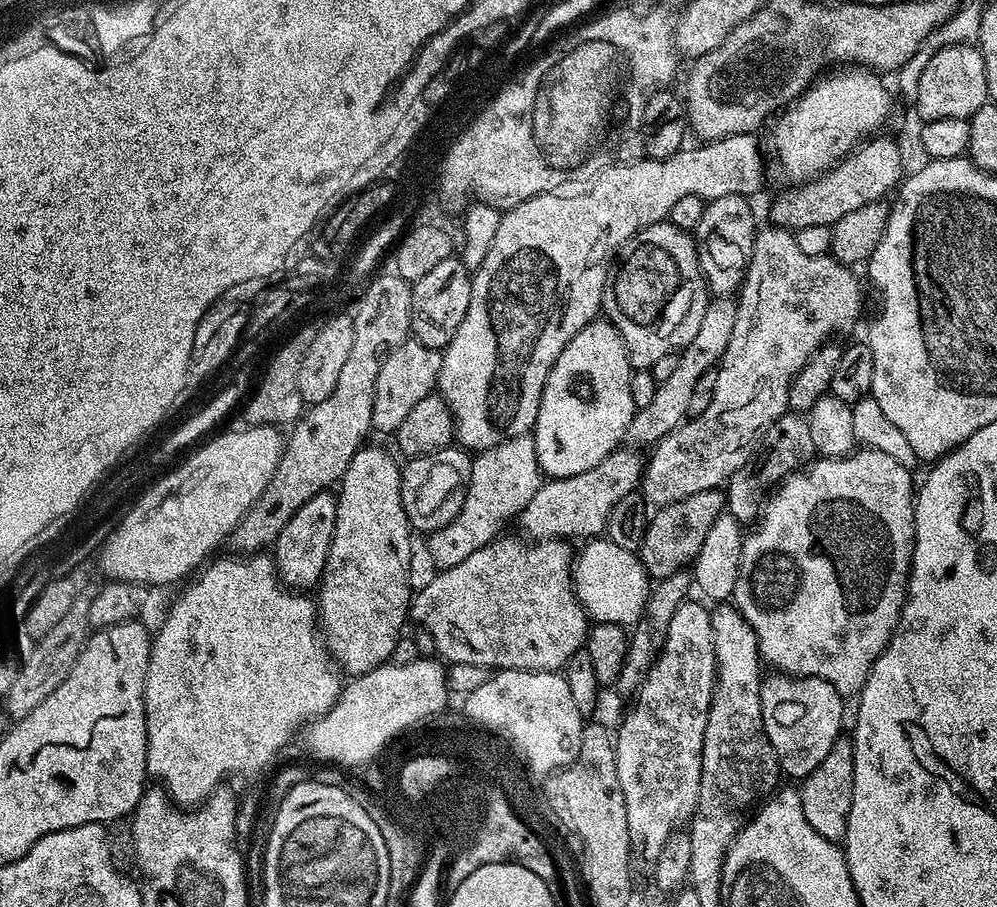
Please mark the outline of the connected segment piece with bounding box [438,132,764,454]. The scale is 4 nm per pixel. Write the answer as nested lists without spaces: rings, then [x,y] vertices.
[[[743,132],[721,140],[697,143],[697,148],[685,146],[665,160],[645,158],[629,164],[612,162],[591,179],[587,187],[584,188],[589,187],[585,192],[576,192],[573,196],[545,192],[542,196],[532,196],[526,202],[507,209],[501,215],[498,234],[494,234],[494,242],[490,242],[490,250],[486,250],[486,258],[482,258],[482,266],[475,269],[472,289],[470,290],[470,307],[466,309],[466,318],[462,318],[462,326],[458,326],[458,334],[454,334],[454,338],[450,338],[447,348],[443,349],[442,352],[438,392],[444,397],[444,401],[448,403],[448,408],[452,412],[454,440],[459,447],[469,453],[479,454],[506,442],[510,438],[531,433],[535,429],[544,383],[558,358],[558,354],[562,354],[566,342],[570,342],[570,338],[574,338],[574,334],[578,334],[578,330],[582,330],[590,321],[601,315],[604,284],[610,275],[609,261],[617,255],[619,249],[623,248],[636,233],[641,232],[646,226],[667,221],[670,210],[674,210],[674,202],[680,201],[681,198],[697,196],[705,202],[711,202],[723,196],[751,197],[751,192],[758,191],[764,184],[764,156],[760,153],[760,144],[755,140],[756,138],[753,133]]]

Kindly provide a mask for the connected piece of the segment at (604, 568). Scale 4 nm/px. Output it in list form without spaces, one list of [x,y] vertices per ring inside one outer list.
[[[592,538],[584,549],[577,551],[572,566],[572,588],[589,621],[635,626],[644,615],[650,591],[650,577],[639,555],[616,546],[607,538]]]

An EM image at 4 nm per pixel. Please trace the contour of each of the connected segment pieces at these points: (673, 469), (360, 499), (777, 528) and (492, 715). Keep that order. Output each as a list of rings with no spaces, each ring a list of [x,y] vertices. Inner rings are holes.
[[[761,227],[756,233],[748,271],[738,289],[734,334],[730,334],[730,346],[726,346],[724,357],[715,369],[716,381],[710,406],[704,413],[679,424],[669,436],[663,436],[651,449],[652,457],[647,457],[642,496],[649,505],[666,505],[692,494],[719,489],[739,468],[749,463],[761,447],[768,427],[789,411],[788,391],[798,370],[802,370],[808,359],[822,345],[836,338],[839,332],[850,331],[860,316],[864,296],[860,293],[860,280],[849,265],[840,264],[831,255],[802,254],[795,235],[788,228],[769,227]]]
[[[373,442],[365,443],[364,447],[360,448],[354,454],[354,458],[350,458],[350,466],[346,466],[346,474],[338,482],[338,495],[336,496],[337,504],[337,520],[336,529],[333,532],[332,545],[329,548],[328,560],[325,562],[323,576],[318,583],[318,627],[322,633],[322,639],[328,649],[329,656],[333,661],[349,677],[355,678],[364,675],[365,672],[374,670],[380,667],[381,664],[387,664],[392,659],[392,651],[394,646],[402,638],[400,627],[404,624],[404,619],[407,621],[410,616],[410,605],[414,595],[414,588],[411,588],[408,583],[412,580],[412,536],[414,537],[414,529],[408,523],[408,515],[402,506],[402,494],[400,493],[400,474],[402,471],[401,465],[396,465],[396,460],[384,448],[379,448]]]
[[[861,447],[847,456],[813,459],[812,463],[801,468],[799,472],[791,472],[787,478],[771,489],[772,497],[765,499],[758,519],[751,525],[750,531],[741,542],[741,562],[738,566],[736,585],[733,586],[731,603],[750,622],[760,647],[760,658],[780,674],[789,676],[817,676],[820,680],[830,682],[834,690],[838,690],[845,698],[855,697],[868,680],[874,662],[884,652],[884,647],[896,629],[900,620],[900,611],[904,608],[904,600],[908,597],[908,571],[912,569],[912,551],[914,550],[914,484],[913,473],[902,462],[894,462],[882,450]]]
[[[521,668],[493,671],[488,680],[478,686],[478,690],[468,695],[463,704],[464,712],[513,735],[529,759],[533,760],[533,768],[537,771],[547,771],[556,765],[568,763],[572,757],[580,756],[586,731],[585,717],[578,706],[574,706],[570,686],[559,671],[527,672]]]

